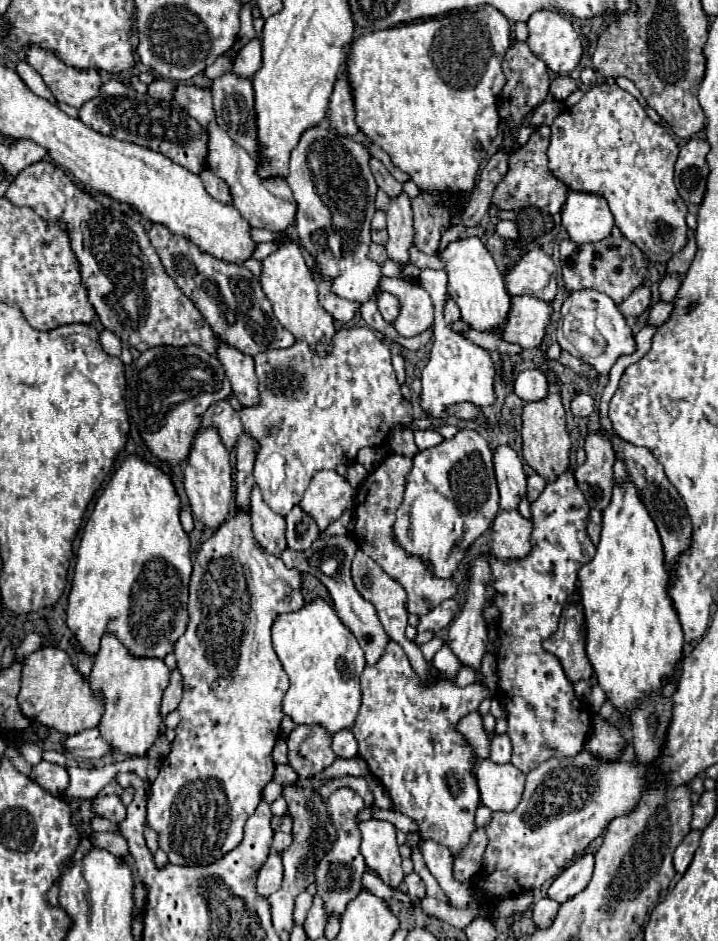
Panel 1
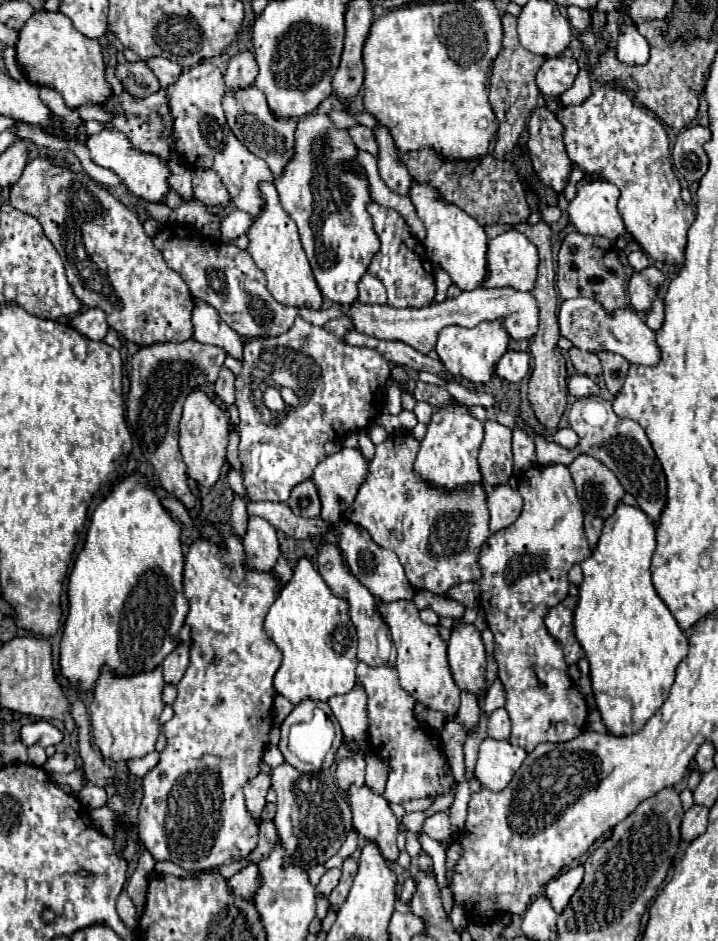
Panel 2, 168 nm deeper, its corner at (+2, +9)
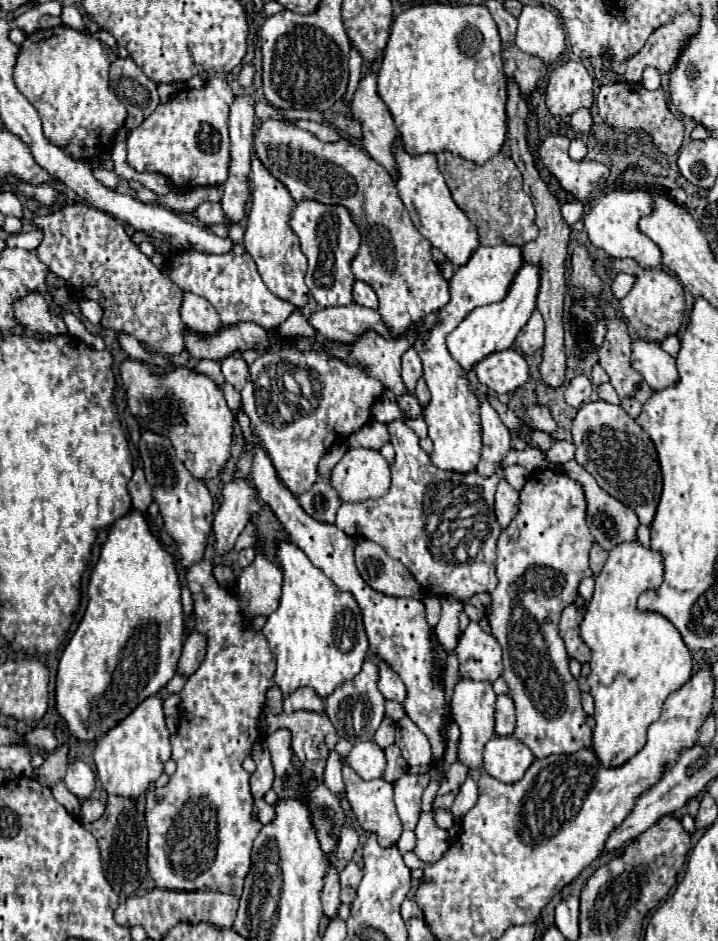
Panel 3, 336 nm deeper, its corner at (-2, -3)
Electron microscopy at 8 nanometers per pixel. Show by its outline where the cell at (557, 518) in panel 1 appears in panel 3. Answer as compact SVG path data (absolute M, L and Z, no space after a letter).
M551 469L533 473L525 487L521 489L519 511L505 527L497 539L497 587L491 593L491 607L487 617L491 623L491 633L503 647L503 673L509 687L509 695L517 709L515 737L523 741L537 759L555 753L575 753L591 747L591 729L585 725L585 711L581 707L579 687L575 677L569 673L569 655L559 637L559 617L561 611L571 605L577 597L577 587L583 577L591 575L589 569L589 549L595 543L587 527L587 505L585 493L577 481L569 479L565 473Z

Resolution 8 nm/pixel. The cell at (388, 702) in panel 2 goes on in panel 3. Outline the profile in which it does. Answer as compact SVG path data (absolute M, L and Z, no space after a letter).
M405 773L395 781L395 805L405 829L415 829L421 813L421 795L429 783L429 775Z

